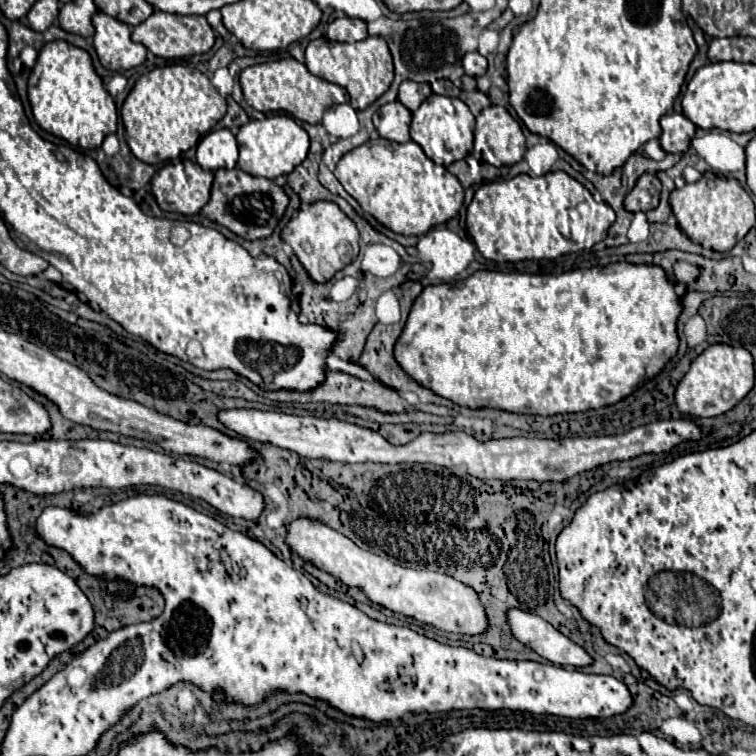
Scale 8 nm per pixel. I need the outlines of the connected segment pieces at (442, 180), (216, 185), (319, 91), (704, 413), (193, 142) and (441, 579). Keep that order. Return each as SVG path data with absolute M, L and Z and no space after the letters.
M385 138L367 140L365 144L353 148L349 154L345 154L341 158L341 162L337 162L337 170L333 174L367 214L371 214L377 222L381 222L389 230L403 234L403 236L425 234L429 228L451 220L463 204L461 182L453 174L449 174L447 168L437 166L433 160L429 160L425 156L425 152L421 150L421 146L415 142L399 144L399 142L385 140Z
M235 166L233 170L215 172L211 200L205 204L203 212L207 214L209 220L229 228L231 232L235 232L245 240L259 240L259 238L269 238L273 234L287 206L289 206L289 196L281 186L277 186L269 178L249 176Z
M283 58L275 62L265 62L249 66L241 72L239 84L243 88L245 100L259 112L285 112L297 120L317 124L321 122L323 112L333 104L333 96L323 78L313 76L305 64L295 58Z
M713 344L703 354L699 354L685 378L675 390L675 404L683 414L697 418L721 416L733 410L755 386L755 366L753 356L745 348L735 348L729 344Z
M171 64L141 76L129 92L121 120L131 152L147 164L161 164L199 144L199 140L225 116L227 102L209 78L195 66Z
M305 518L291 522L287 530L287 544L301 558L337 576L347 586L359 586L369 596L371 602L383 608L389 608L393 612L399 612L403 616L415 618L417 622L435 626L445 632L467 634L467 636L483 634L491 626L485 614L485 608L479 600L479 594L465 582L449 574L397 566L391 560L385 560L373 552L361 550L349 538L345 538L343 534L337 534L335 530L331 530L329 526L321 522L311 522Z

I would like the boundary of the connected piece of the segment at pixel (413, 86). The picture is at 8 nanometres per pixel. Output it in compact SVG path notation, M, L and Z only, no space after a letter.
M407 80L407 82L403 82L401 86L399 86L399 102L405 106L405 108L409 108L411 112L415 112L419 106L421 106L421 102L427 98L427 96L431 96L433 94L433 90L431 90L431 86L429 84L419 84L419 82L411 82L411 80Z

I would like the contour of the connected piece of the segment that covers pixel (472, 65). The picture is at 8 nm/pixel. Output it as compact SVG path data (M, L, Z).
M469 52L463 58L463 70L469 76L481 76L487 70L487 60L479 52Z

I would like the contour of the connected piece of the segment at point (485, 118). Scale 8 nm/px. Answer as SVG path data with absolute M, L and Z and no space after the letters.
M489 105L476 117L472 155L497 168L517 164L525 154L519 122L503 108Z

